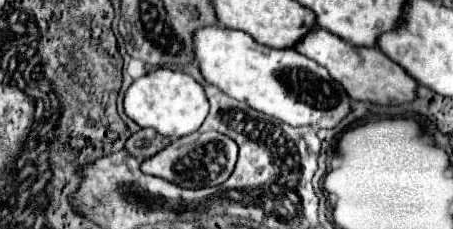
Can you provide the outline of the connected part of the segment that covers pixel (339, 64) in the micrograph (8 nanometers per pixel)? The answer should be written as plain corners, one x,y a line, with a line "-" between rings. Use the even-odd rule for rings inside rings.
314,29
308,33
298,45
296,51
314,59
322,67
328,69
330,77
340,81
346,93
354,101
368,101
374,105
390,107
390,105
402,105
402,103
412,103
416,99
416,89
418,83
412,79
400,65
390,61
380,49
366,49
366,47
354,47
352,43
336,37
334,33
326,29

